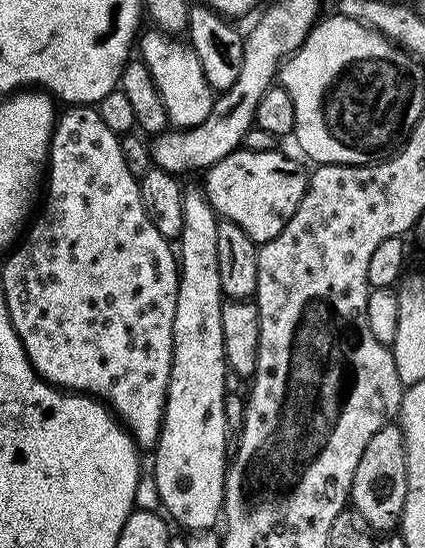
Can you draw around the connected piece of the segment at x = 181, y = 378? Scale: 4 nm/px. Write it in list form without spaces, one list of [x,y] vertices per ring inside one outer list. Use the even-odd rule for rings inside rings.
[[[204,189],[185,190],[183,196],[183,232],[176,243],[179,255],[177,275],[177,295],[175,296],[175,328],[173,329],[173,355],[171,356],[171,376],[165,415],[161,425],[161,435],[152,451],[153,470],[151,477],[157,485],[160,505],[164,513],[174,523],[186,526],[189,532],[209,532],[218,525],[225,505],[225,472],[227,469],[227,450],[225,454],[225,434],[227,435],[224,400],[225,387],[225,349],[223,348],[223,304],[226,299],[219,284],[219,219],[211,204],[205,198]]]

